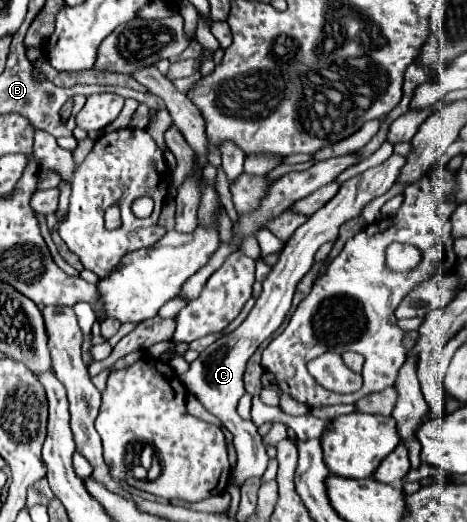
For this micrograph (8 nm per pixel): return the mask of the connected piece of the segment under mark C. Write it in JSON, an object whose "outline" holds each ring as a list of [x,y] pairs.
{"outline":[[[394,153],[382,165],[372,167],[372,169],[344,181],[340,185],[340,191],[336,193],[336,197],[332,197],[320,211],[316,211],[312,217],[308,217],[308,221],[304,225],[300,225],[298,231],[294,231],[292,239],[288,239],[288,243],[286,243],[286,247],[284,247],[284,251],[280,255],[280,261],[272,267],[272,273],[262,283],[264,291],[262,291],[260,299],[256,301],[256,305],[252,307],[252,311],[248,313],[248,317],[244,319],[244,323],[238,329],[234,329],[232,333],[222,335],[208,349],[204,349],[198,355],[198,359],[190,363],[190,369],[180,375],[180,381],[184,383],[184,387],[190,393],[194,393],[200,399],[200,403],[212,415],[216,415],[224,423],[224,427],[234,435],[234,447],[236,447],[236,455],[238,455],[236,469],[232,473],[232,483],[234,485],[239,486],[250,477],[260,479],[264,475],[266,467],[268,467],[268,455],[266,455],[266,449],[262,445],[262,437],[256,431],[256,425],[252,421],[244,421],[236,413],[236,405],[238,405],[240,397],[246,393],[244,391],[244,371],[246,371],[248,359],[254,355],[256,347],[264,339],[268,339],[280,327],[280,323],[284,321],[284,317],[286,317],[286,313],[290,309],[290,303],[292,303],[294,289],[296,289],[298,281],[312,267],[314,255],[320,249],[320,245],[330,241],[330,239],[336,239],[338,237],[338,227],[344,221],[348,221],[352,217],[358,217],[360,209],[368,201],[372,201],[374,197],[386,193],[394,185],[394,181],[398,179],[404,163],[406,163],[406,159]]]}

